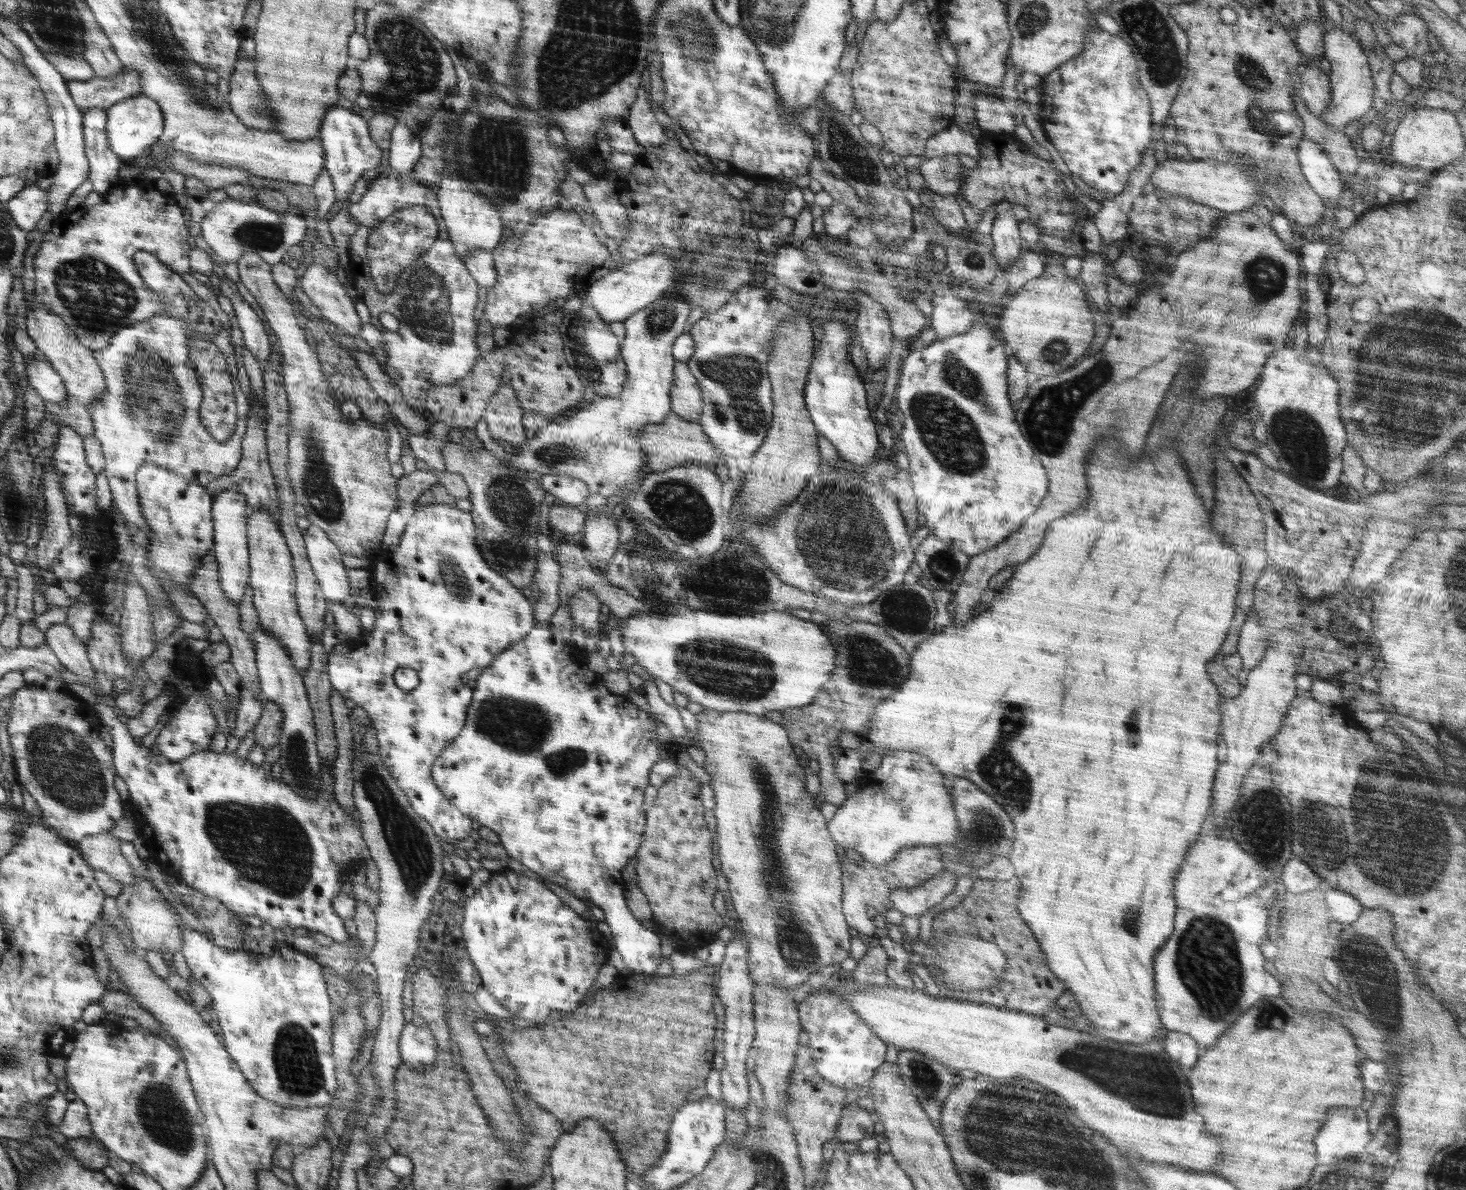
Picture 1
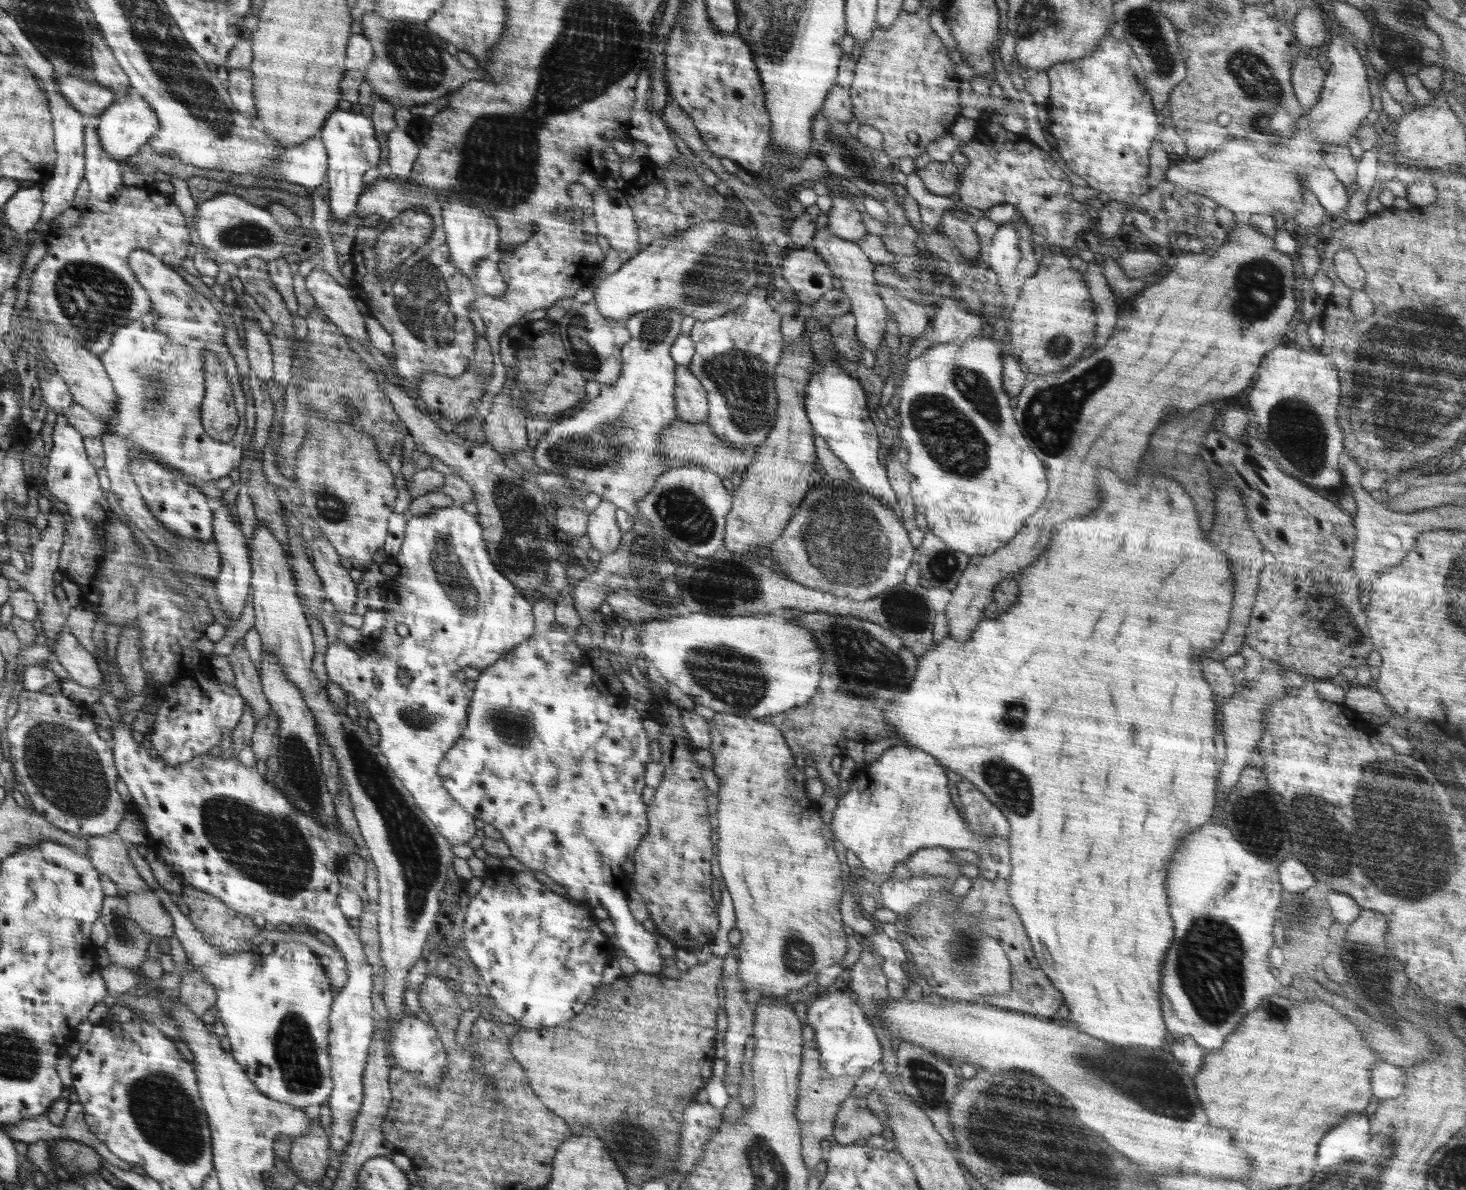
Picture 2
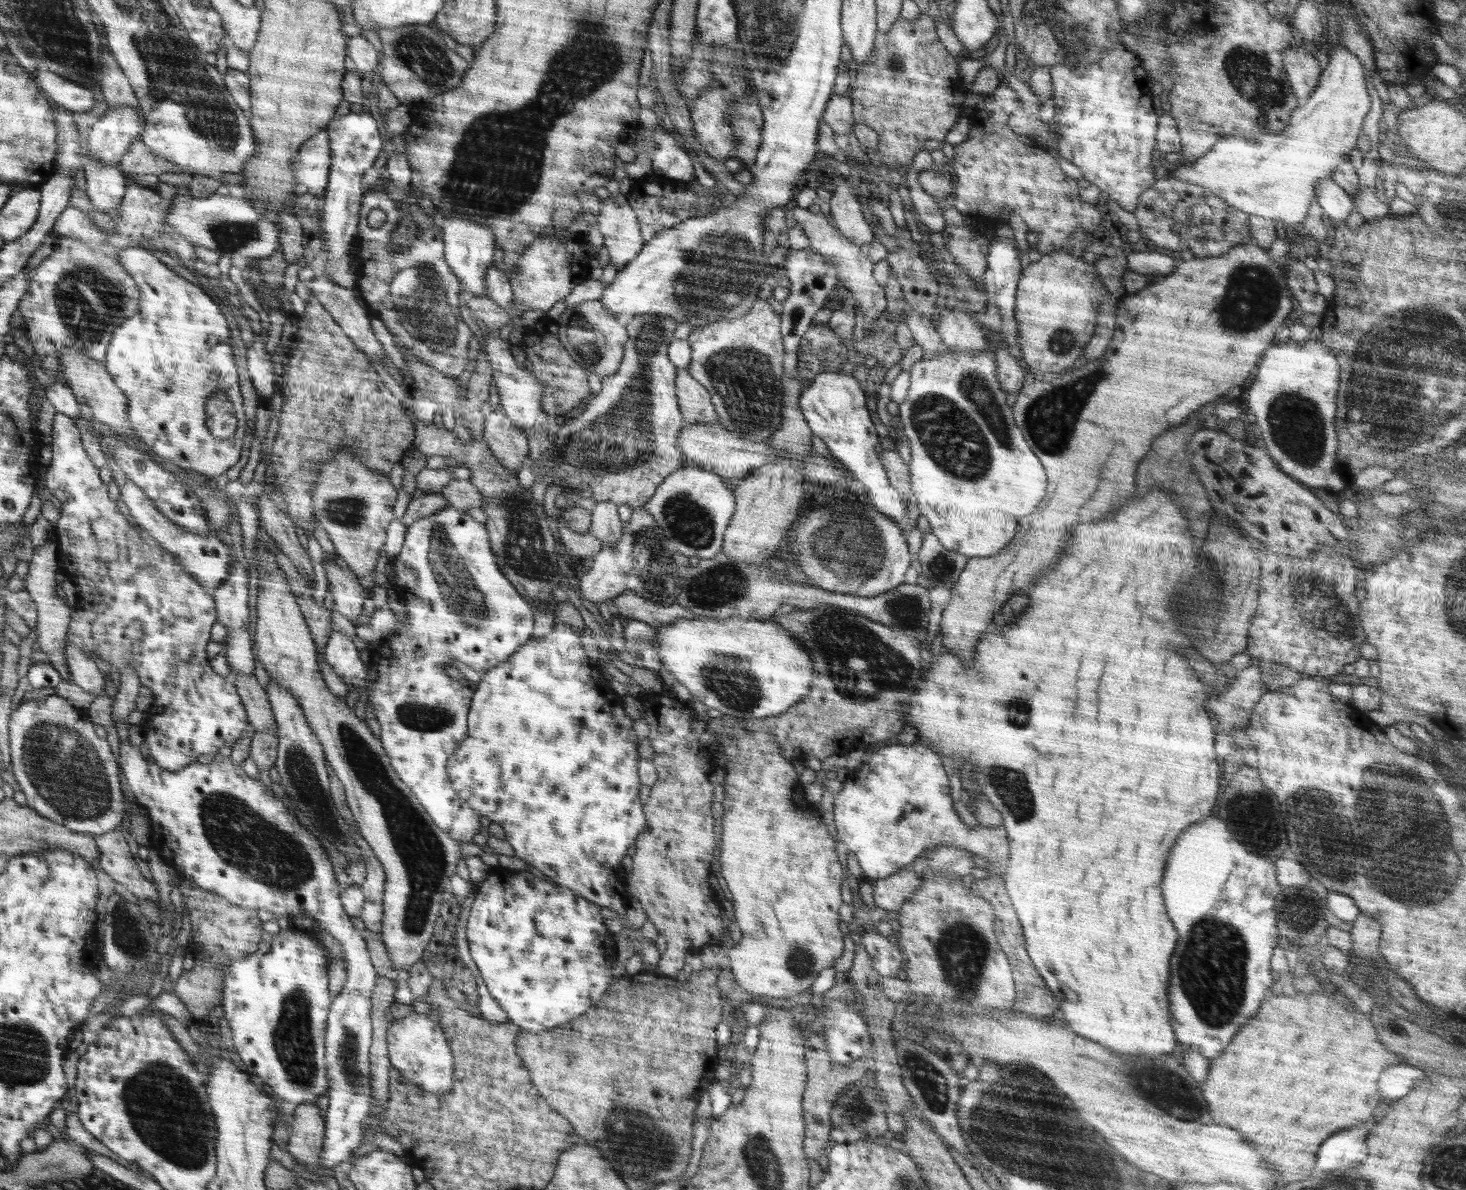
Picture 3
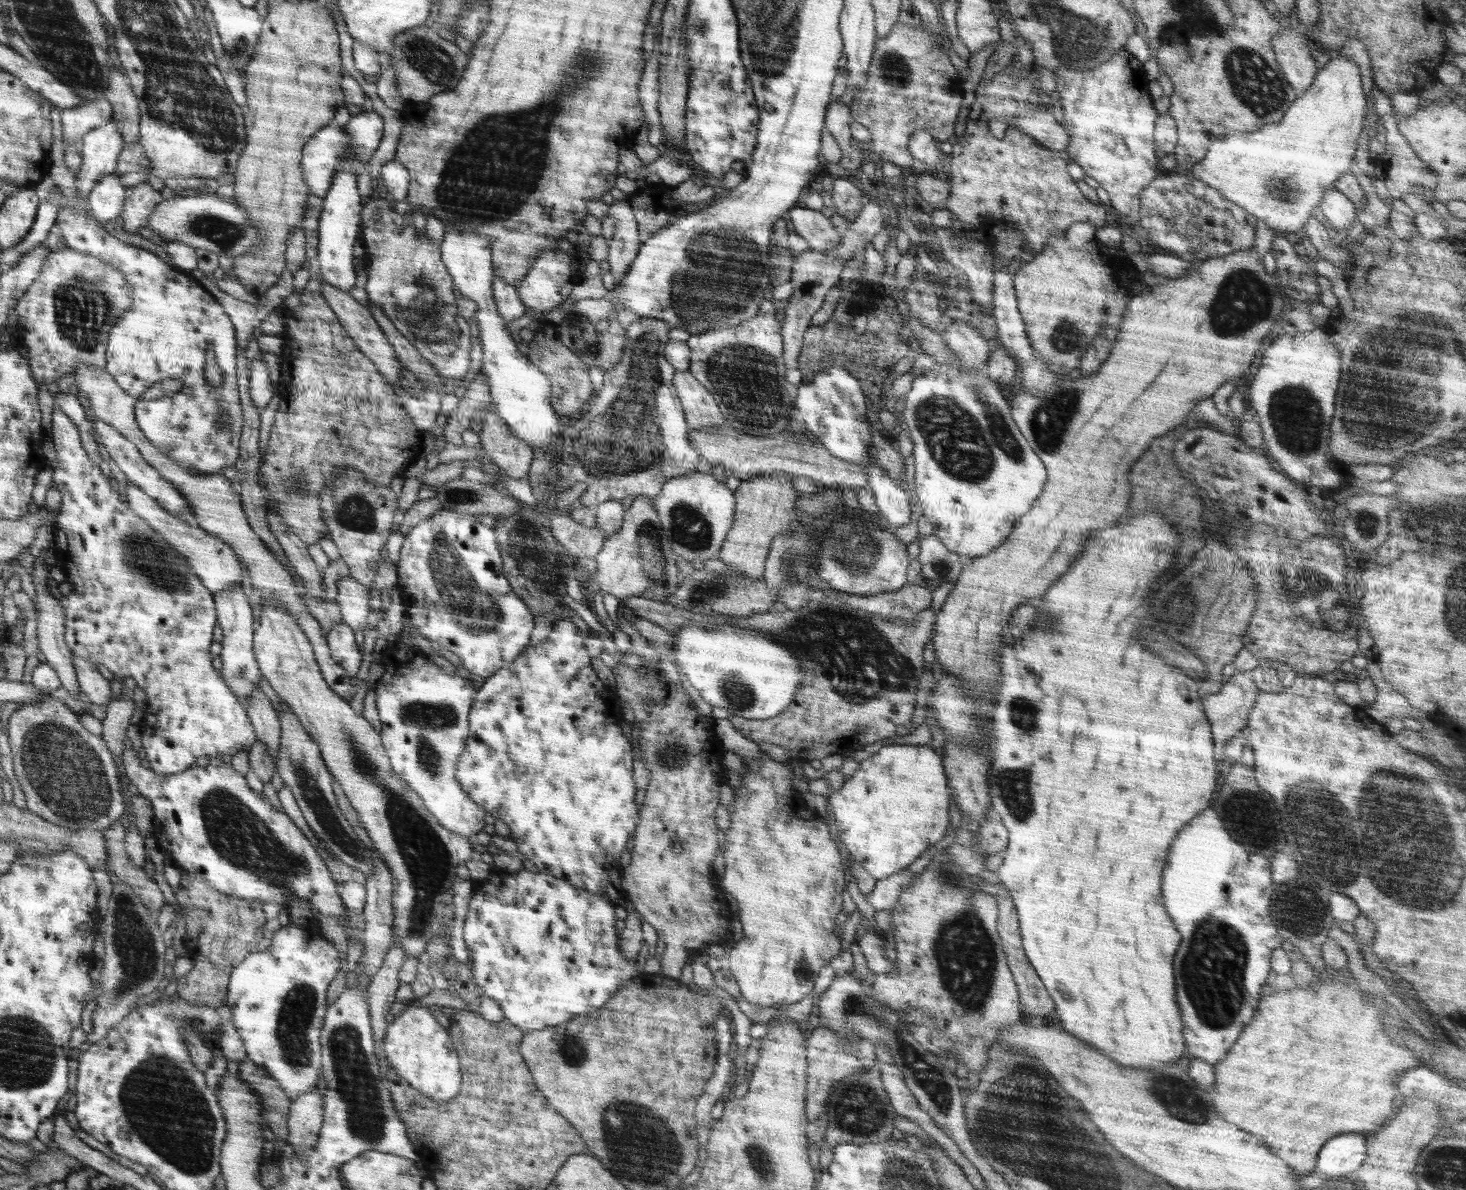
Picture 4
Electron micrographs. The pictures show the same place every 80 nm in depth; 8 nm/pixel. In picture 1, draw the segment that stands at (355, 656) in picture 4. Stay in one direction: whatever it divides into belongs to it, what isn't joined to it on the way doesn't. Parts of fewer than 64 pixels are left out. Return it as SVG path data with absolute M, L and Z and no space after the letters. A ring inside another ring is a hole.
M444 503L414 507L395 551L394 566L400 566L408 578L412 576L414 580L414 586L408 586L408 592L412 594L384 594L388 602L396 606L378 604L373 609L374 628L361 635L364 638L361 645L355 645L346 654L338 654L334 649L328 652L328 679L333 689L368 713L370 726L377 732L377 754L396 779L396 784L406 793L411 807L432 825L442 840L453 843L469 836L473 820L442 794L436 782L431 780L430 768L466 724L472 688L462 684L460 676L480 666L490 667L500 652L525 639L534 626L534 614L532 604L520 594L521 590L484 562L476 544L472 516L458 507ZM405 666L416 670L420 680L411 692L400 690L394 683L396 670Z

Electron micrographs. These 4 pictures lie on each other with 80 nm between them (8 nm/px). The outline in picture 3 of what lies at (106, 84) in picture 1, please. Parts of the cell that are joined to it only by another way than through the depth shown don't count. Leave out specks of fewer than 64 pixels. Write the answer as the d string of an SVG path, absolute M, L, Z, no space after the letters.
M38 69L34 73L36 84L48 92L48 96L60 107L72 112L88 112L95 104L97 98L95 91L90 90L76 81L61 77L58 73Z

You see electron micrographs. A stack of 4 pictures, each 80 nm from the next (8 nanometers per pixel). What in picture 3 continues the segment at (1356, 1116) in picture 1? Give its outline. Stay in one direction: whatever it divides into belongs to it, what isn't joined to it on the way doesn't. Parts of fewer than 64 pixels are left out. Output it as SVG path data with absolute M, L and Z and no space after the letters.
M1356 1126L1350 1130L1334 1132L1326 1138L1320 1146L1316 1164L1322 1170L1340 1170L1340 1168L1354 1168L1364 1162L1369 1155L1366 1146L1366 1136L1369 1130L1366 1126Z

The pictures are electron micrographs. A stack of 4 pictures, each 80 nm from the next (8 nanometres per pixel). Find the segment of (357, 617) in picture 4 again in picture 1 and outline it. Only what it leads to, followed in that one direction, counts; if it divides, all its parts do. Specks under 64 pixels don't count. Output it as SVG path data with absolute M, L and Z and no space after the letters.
M310 525L303 534L307 557L313 573L318 579L324 598L348 605L353 598L349 591L346 567L342 563L342 553L316 525Z

